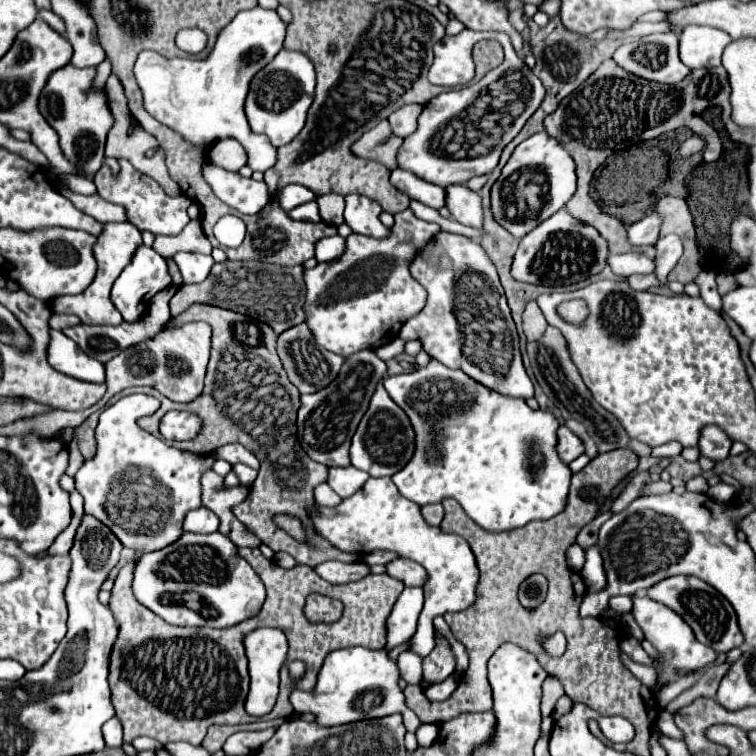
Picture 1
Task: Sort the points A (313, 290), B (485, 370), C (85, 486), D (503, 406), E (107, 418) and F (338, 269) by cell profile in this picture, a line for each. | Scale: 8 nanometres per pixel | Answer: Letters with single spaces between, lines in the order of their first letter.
A F
B
C E
D

